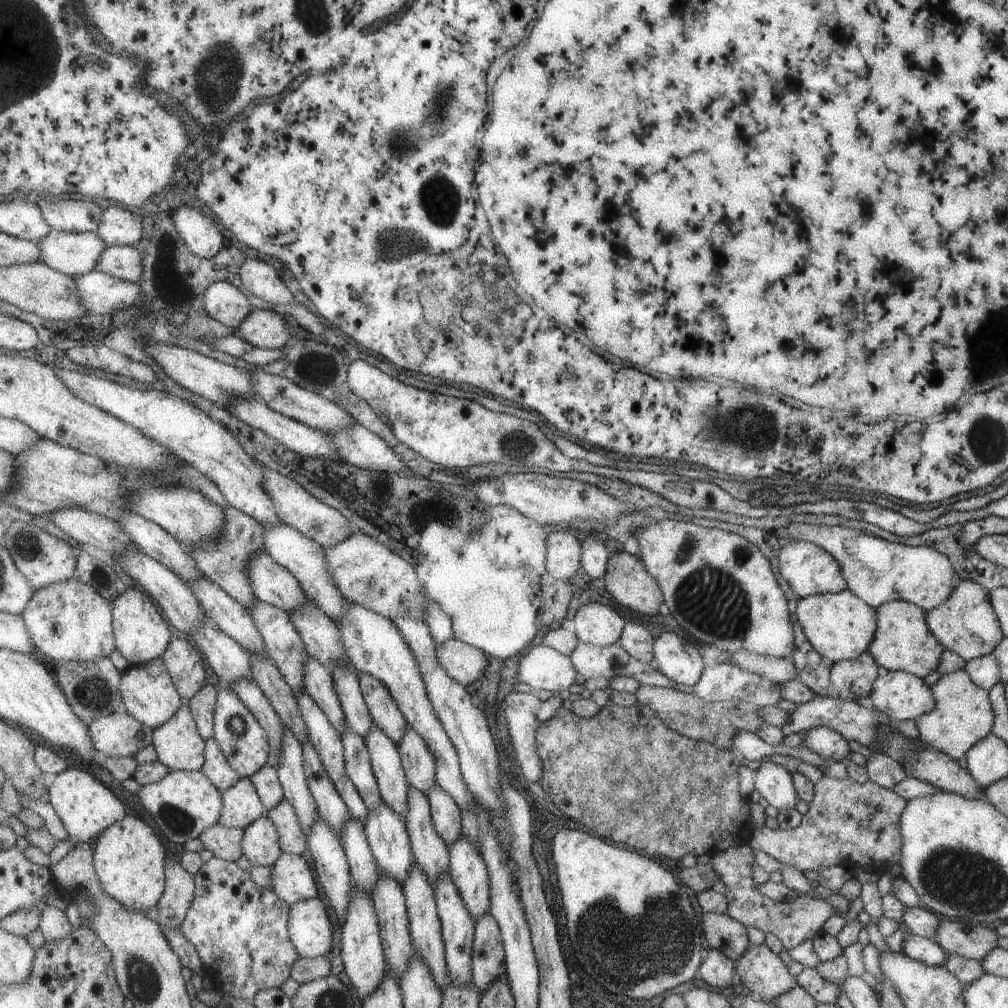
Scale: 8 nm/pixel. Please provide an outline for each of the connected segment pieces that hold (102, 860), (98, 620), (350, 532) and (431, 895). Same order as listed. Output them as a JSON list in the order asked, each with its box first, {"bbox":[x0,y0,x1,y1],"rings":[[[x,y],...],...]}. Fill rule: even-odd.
[{"bbox":[94,814,167,912],"rings":[[[131,814],[107,828],[94,843],[97,874],[105,892],[133,911],[147,912],[163,898],[166,890],[167,848],[157,832]]]},{"bbox":[22,578,117,664],"rings":[[[79,578],[39,588],[22,615],[36,648],[49,656],[53,664],[63,660],[99,660],[110,657],[117,649],[114,604]]]},{"bbox":[261,464,355,549],"rings":[[[261,464],[265,470],[265,492],[273,498],[277,504],[277,512],[283,523],[291,525],[299,532],[305,533],[305,536],[316,540],[324,549],[333,548],[345,540],[349,540],[355,533],[355,526],[349,524],[349,520],[335,508],[331,508],[319,498],[315,498],[306,488],[303,488],[296,480],[271,470],[269,466]]]},{"bbox":[404,864,452,994],"rings":[[[413,864],[412,871],[409,872],[409,880],[404,886],[407,899],[408,913],[410,916],[410,931],[417,954],[423,956],[425,964],[429,965],[437,986],[445,994],[449,988],[452,978],[449,974],[448,957],[446,956],[446,946],[444,939],[444,928],[442,927],[440,912],[438,911],[436,888],[433,888],[431,880],[419,864]]]}]

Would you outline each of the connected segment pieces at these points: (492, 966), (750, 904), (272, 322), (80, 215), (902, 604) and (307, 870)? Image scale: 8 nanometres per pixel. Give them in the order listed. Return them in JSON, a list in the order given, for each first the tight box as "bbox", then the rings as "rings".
[{"bbox":[473,914,506,993],"rings":[[[492,914],[476,920],[473,949],[473,972],[477,988],[482,993],[493,988],[493,982],[505,976],[506,948],[499,921]]]},{"bbox":[709,844,841,951],"rings":[[[748,844],[739,845],[737,848],[727,848],[727,850],[712,853],[709,862],[711,868],[717,872],[719,880],[725,884],[724,897],[727,903],[725,912],[746,929],[757,928],[766,934],[774,934],[781,941],[783,948],[788,951],[801,944],[803,940],[821,932],[821,926],[827,918],[831,918],[833,914],[841,914],[825,900],[813,896],[778,902],[759,893],[756,888],[757,883],[753,882],[755,862],[752,852]]]},{"bbox":[239,309,289,348],"rings":[[[255,309],[241,324],[239,336],[259,348],[284,348],[289,341],[289,330],[283,316],[275,311]]]},{"bbox":[39,200,106,232],"rings":[[[41,200],[39,206],[53,229],[67,232],[97,232],[106,209],[104,202],[85,200]]]},{"bbox":[867,600,944,679],"rings":[[[901,600],[885,602],[874,609],[877,628],[875,628],[873,640],[867,648],[867,654],[879,666],[883,666],[887,671],[903,671],[922,679],[931,670],[936,670],[944,648],[929,632],[924,610],[915,604]]]},{"bbox":[271,853,321,905],"rings":[[[291,853],[281,854],[273,866],[271,889],[290,905],[317,898],[321,891],[317,878],[313,876],[312,863],[301,855]]]}]

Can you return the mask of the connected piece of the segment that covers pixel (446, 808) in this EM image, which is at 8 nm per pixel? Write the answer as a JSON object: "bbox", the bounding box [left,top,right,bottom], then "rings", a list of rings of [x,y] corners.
{"bbox":[428,783,463,848],"rings":[[[439,783],[433,788],[433,792],[429,792],[428,797],[435,830],[441,834],[445,844],[451,848],[453,844],[457,844],[461,840],[463,826],[461,806],[449,792],[445,792],[445,789],[439,786]]]}

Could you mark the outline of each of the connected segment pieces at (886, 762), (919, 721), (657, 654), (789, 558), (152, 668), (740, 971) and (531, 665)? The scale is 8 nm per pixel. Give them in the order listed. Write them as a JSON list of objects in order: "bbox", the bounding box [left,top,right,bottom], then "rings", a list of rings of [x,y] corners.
[{"bbox":[864,753,908,789],"rings":[[[870,753],[864,767],[869,781],[887,789],[893,789],[908,775],[896,760],[882,753]]]},{"bbox":[914,668,993,762],"rings":[[[964,668],[941,674],[938,680],[929,686],[929,690],[933,695],[933,708],[914,720],[919,732],[917,738],[935,750],[959,762],[965,762],[967,748],[971,748],[977,740],[987,736],[993,724],[988,691],[975,686]]]},{"bbox":[653,632,705,686],"rings":[[[663,632],[654,640],[653,658],[658,670],[668,679],[677,684],[693,686],[705,665],[699,655],[699,650],[673,632]]]},{"bbox":[777,540,845,598],"rings":[[[789,540],[779,549],[777,562],[779,574],[798,598],[827,592],[841,592],[845,589],[845,580],[841,576],[839,564],[833,560],[833,556],[827,554],[826,550],[821,550],[810,542]]]},{"bbox":[121,658,185,729],"rings":[[[163,658],[152,660],[147,664],[130,665],[124,672],[121,686],[128,713],[137,717],[141,724],[149,725],[149,728],[156,729],[169,722],[185,703]]]},{"bbox":[734,943,796,1001],"rings":[[[763,943],[751,944],[734,965],[741,983],[751,992],[757,992],[761,1001],[771,1001],[796,985],[779,955]]]},{"bbox":[515,642,579,693],"rings":[[[540,642],[523,655],[515,680],[525,682],[535,693],[539,690],[563,692],[571,688],[579,672],[570,656]]]}]

